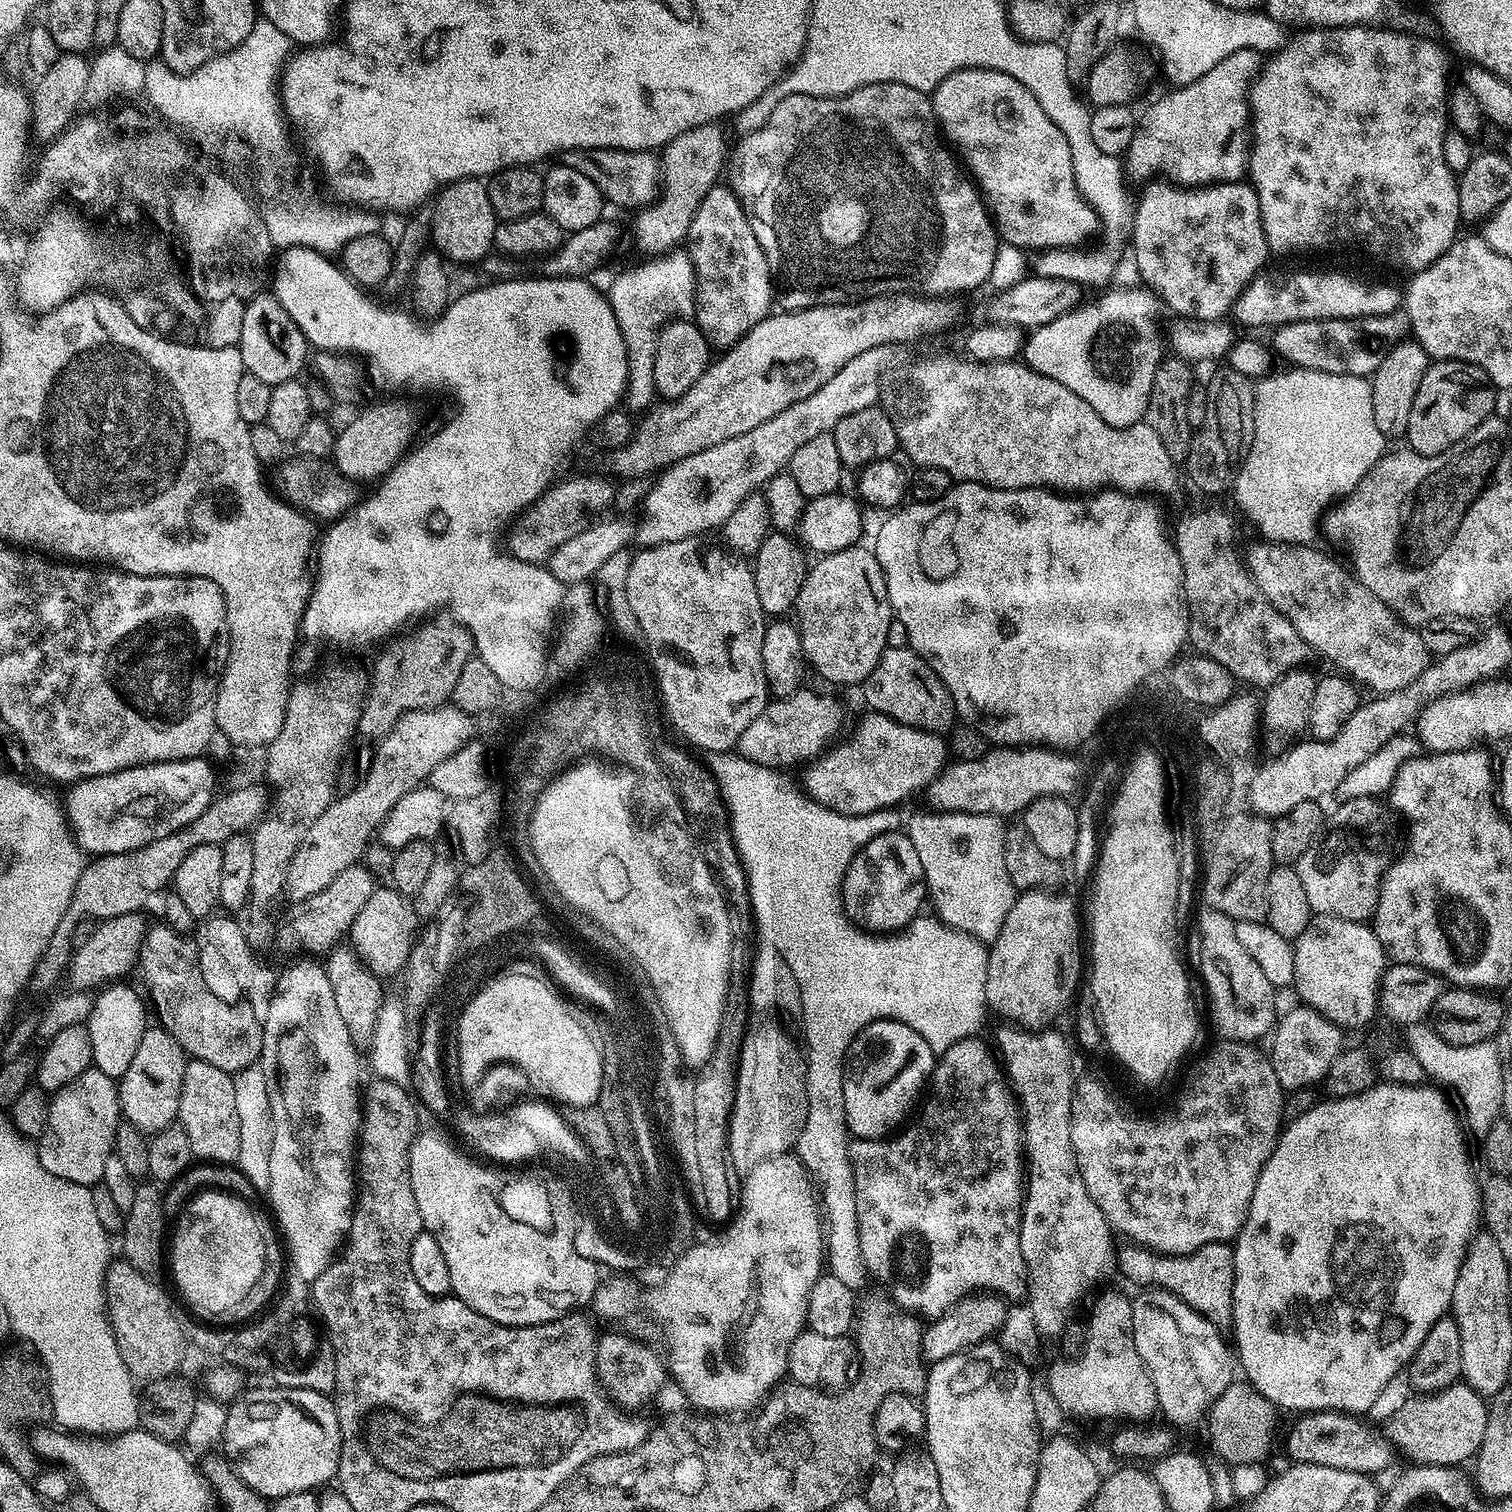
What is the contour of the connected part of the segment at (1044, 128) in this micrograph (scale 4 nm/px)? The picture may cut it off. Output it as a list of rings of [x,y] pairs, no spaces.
[[[967,68],[945,78],[930,99],[945,141],[970,170],[1003,243],[1025,250],[1087,245],[1094,208],[1076,185],[1072,147],[1022,82],[998,70]]]

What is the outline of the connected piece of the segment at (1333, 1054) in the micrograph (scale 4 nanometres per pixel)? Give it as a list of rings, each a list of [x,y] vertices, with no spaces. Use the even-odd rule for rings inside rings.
[[[1299,1007],[1290,1009],[1285,1016],[1283,1013],[1277,1019],[1270,1036],[1270,1059],[1274,1066],[1274,1074],[1278,1074],[1278,1082],[1285,1090],[1319,1085],[1346,1044],[1345,1033],[1330,1018],[1313,1008]]]

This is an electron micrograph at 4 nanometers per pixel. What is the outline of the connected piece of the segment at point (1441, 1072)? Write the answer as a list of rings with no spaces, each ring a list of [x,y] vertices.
[[[1427,1023],[1411,1024],[1406,1029],[1406,1048],[1416,1056],[1426,1070],[1429,1079],[1452,1088],[1460,1098],[1465,1113],[1462,1118],[1469,1130],[1482,1140],[1493,1122],[1501,1117],[1506,1092],[1502,1056],[1495,1041],[1474,1043],[1473,1046],[1454,1046],[1446,1042]]]

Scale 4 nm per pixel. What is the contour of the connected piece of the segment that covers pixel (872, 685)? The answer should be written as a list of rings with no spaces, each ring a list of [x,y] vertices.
[[[911,647],[884,649],[882,658],[878,658],[878,666],[862,685],[864,700],[872,712],[880,712],[884,716],[894,718],[906,726],[914,726],[918,730],[926,730],[944,734],[957,723],[956,707],[938,674]]]

